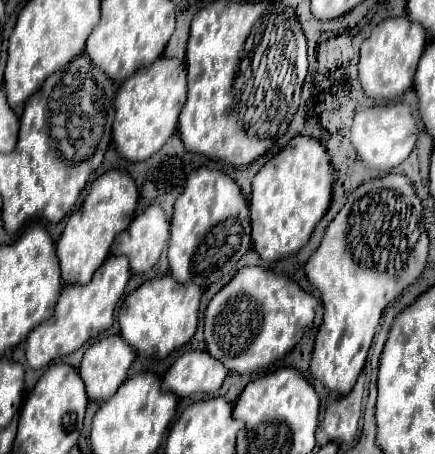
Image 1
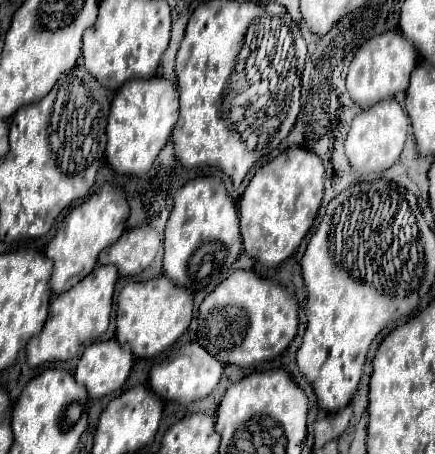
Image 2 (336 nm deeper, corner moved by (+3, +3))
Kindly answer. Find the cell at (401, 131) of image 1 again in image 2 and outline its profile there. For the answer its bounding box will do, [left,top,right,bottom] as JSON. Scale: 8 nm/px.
[346,99,408,173]

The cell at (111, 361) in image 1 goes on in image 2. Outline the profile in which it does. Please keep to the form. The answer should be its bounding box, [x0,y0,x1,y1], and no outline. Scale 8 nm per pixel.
[74,339,132,397]

